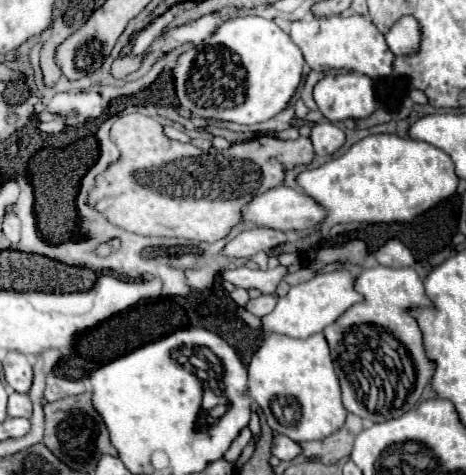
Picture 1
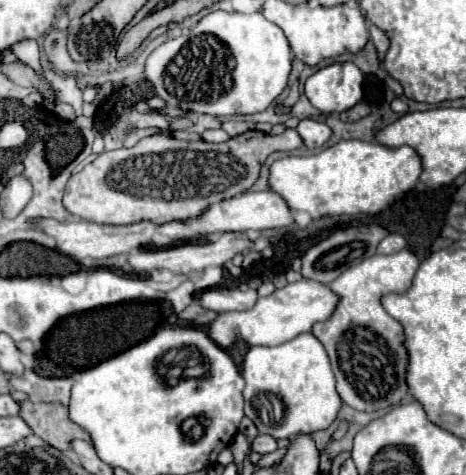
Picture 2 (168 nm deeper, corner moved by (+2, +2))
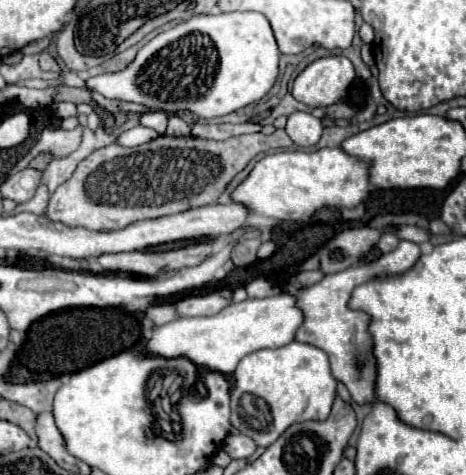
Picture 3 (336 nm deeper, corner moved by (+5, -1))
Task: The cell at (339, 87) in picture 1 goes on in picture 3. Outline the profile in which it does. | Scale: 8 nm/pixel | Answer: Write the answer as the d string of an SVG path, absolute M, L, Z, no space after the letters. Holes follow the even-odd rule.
M327 56L309 64L293 82L291 94L309 108L341 102L355 80L355 68L345 56Z

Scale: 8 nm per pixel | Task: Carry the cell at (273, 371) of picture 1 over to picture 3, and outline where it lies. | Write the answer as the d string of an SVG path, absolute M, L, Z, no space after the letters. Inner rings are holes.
M293 340L287 346L275 350L257 350L247 354L235 370L235 388L231 392L231 422L241 434L251 436L259 446L271 446L289 426L307 420L325 420L331 412L333 400L337 396L337 382L331 376L327 354L311 344Z

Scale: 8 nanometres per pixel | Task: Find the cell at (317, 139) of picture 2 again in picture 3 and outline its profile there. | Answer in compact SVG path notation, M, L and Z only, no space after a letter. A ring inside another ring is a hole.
M293 112L287 120L285 132L289 134L289 138L301 146L301 148L309 148L315 146L321 138L323 132L323 124L319 118L307 114L307 112Z

